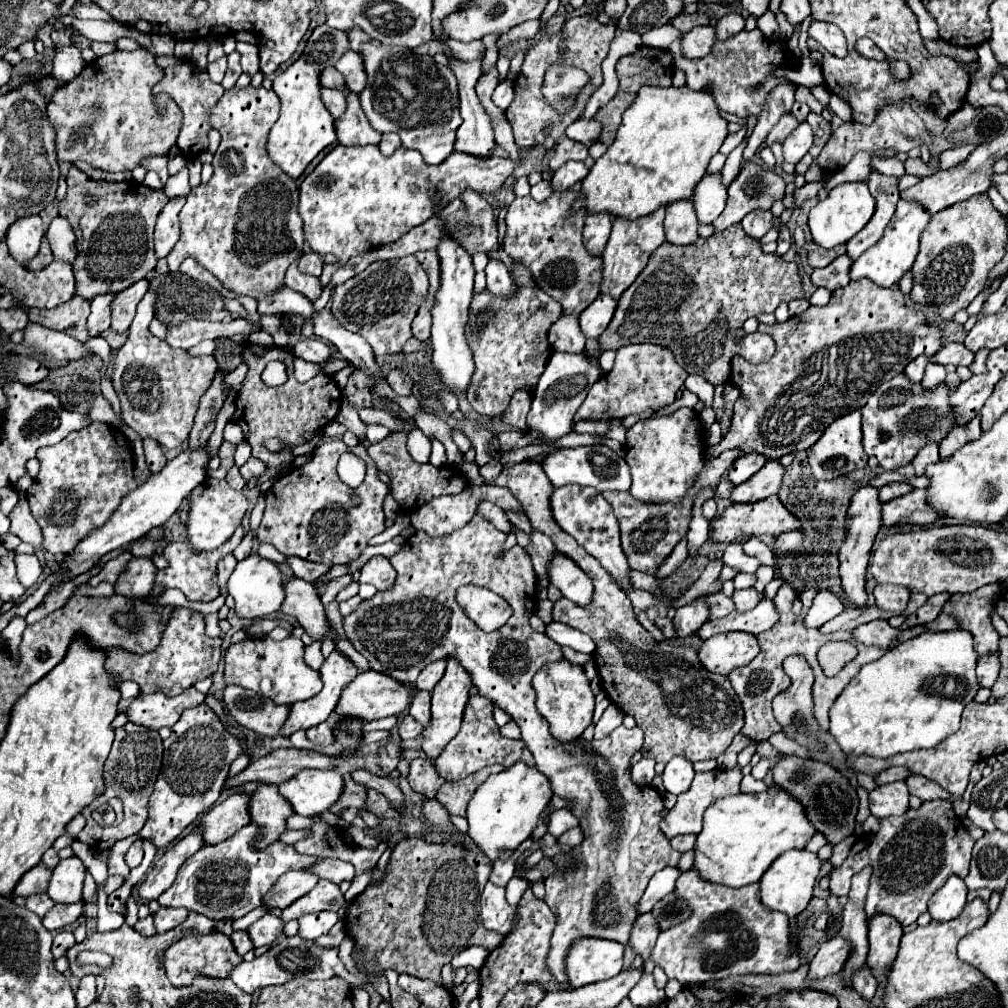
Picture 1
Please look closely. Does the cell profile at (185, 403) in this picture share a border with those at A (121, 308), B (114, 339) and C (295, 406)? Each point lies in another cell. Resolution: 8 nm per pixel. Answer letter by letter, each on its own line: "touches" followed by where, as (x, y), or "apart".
A: touches (136, 308)
B: touches (126, 341)
C: touches (215, 361)

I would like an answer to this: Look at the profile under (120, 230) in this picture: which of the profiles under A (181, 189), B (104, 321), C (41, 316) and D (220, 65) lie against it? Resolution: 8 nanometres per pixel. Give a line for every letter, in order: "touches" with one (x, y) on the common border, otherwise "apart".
A: touches (165, 194)
B: touches (103, 293)
C: touches (83, 297)
D: apart

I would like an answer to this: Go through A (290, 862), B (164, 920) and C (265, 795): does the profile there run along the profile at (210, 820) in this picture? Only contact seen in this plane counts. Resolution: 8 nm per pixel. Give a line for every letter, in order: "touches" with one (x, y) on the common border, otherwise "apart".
A: touches (228, 837)
B: apart
C: touches (247, 807)

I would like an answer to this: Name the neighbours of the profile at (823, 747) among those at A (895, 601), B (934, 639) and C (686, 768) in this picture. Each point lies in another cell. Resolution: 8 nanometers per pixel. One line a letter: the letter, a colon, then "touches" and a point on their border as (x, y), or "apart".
A: apart
B: touches (837, 743)
C: apart

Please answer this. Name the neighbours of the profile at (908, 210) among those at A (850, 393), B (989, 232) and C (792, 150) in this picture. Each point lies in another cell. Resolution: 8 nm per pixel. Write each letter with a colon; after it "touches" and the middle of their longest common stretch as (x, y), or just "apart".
A: touches (874, 282)
B: touches (919, 243)
C: apart

